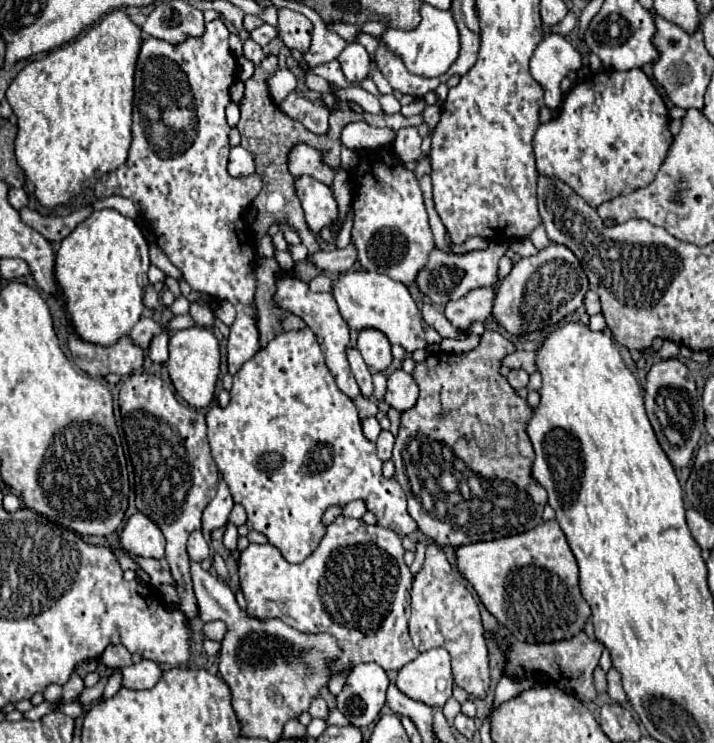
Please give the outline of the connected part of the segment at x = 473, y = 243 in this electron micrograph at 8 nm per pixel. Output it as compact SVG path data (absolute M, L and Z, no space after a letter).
M471 237L471 239L467 239L463 245L459 245L459 247L455 247L455 245L451 245L453 247L453 251L455 253L465 253L465 251L475 251L475 249L485 249L489 243L485 241L485 239L481 239L481 237Z

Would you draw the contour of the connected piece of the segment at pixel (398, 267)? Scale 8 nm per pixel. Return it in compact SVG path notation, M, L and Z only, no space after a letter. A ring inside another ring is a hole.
M379 147L373 153L359 155L353 175L353 229L351 243L357 249L357 259L365 271L383 273L407 287L415 285L419 271L427 265L433 243L423 191L413 171L405 169L403 161L395 157L393 147Z

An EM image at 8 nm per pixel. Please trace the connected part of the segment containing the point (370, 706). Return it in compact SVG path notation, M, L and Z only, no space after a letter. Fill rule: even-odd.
M355 665L343 691L337 695L337 709L351 721L351 725L367 727L379 717L385 705L387 687L389 677L379 665Z

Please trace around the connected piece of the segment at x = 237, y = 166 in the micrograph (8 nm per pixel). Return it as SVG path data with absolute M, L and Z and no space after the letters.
M241 145L239 147L233 147L231 149L231 155L229 155L227 171L229 171L231 177L241 177L241 175L255 173L255 163L253 163L251 153L247 149L243 149Z

